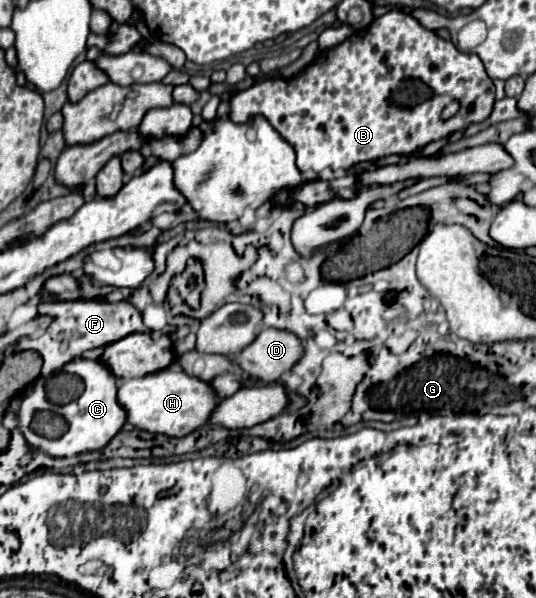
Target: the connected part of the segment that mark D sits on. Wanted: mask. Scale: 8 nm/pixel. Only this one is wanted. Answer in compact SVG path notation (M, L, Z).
M262 328L256 342L246 346L234 362L252 378L264 382L278 382L282 374L290 372L304 354L304 342L278 328Z

